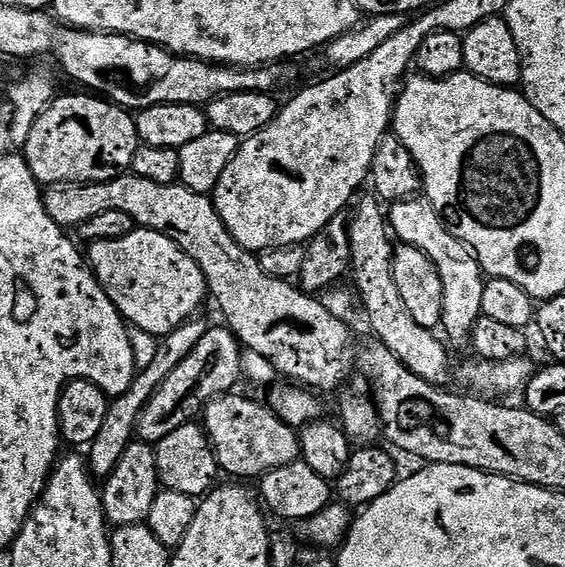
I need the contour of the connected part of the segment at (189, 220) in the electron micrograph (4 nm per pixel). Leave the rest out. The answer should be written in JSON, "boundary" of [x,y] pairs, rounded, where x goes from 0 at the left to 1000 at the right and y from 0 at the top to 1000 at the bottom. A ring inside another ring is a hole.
{"boundary":[[[221,305],[179,323],[96,323],[76,339],[76,347],[81,376],[88,376],[103,399],[115,404],[138,404],[159,383],[173,383],[173,376],[207,372],[225,376],[242,402],[278,407],[301,418],[301,425],[308,425],[308,432],[315,432],[322,446],[329,446],[329,453],[336,453],[336,460],[358,474],[361,494],[368,497],[373,533],[382,533],[391,552],[404,561],[404,582],[439,619],[457,623],[457,630],[471,630],[490,663],[547,686],[568,683],[573,690],[588,690],[614,672],[630,640],[630,605],[623,600],[621,580],[584,543],[572,541],[559,529],[565,526],[531,511],[522,497],[478,489],[478,481],[464,474],[458,455],[414,425],[370,346],[343,340],[317,321],[280,326],[280,319],[258,319],[258,312]]]}

